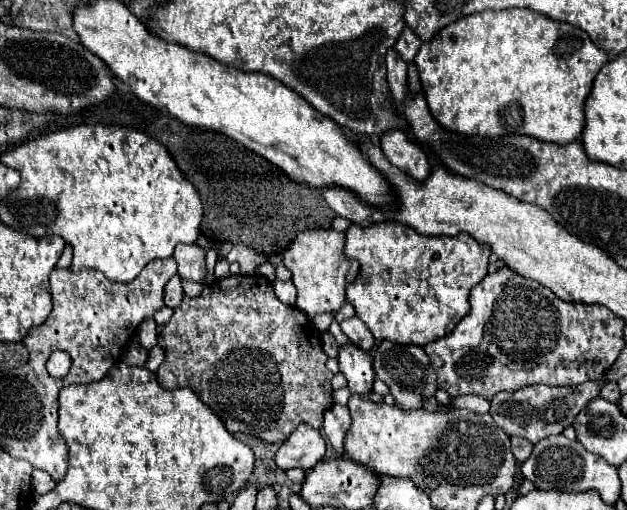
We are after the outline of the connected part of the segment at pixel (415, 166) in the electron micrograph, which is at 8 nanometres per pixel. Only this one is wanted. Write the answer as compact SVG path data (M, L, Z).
M386 130L380 136L380 148L388 162L416 180L424 180L430 174L430 162L424 150L404 132L404 130Z

